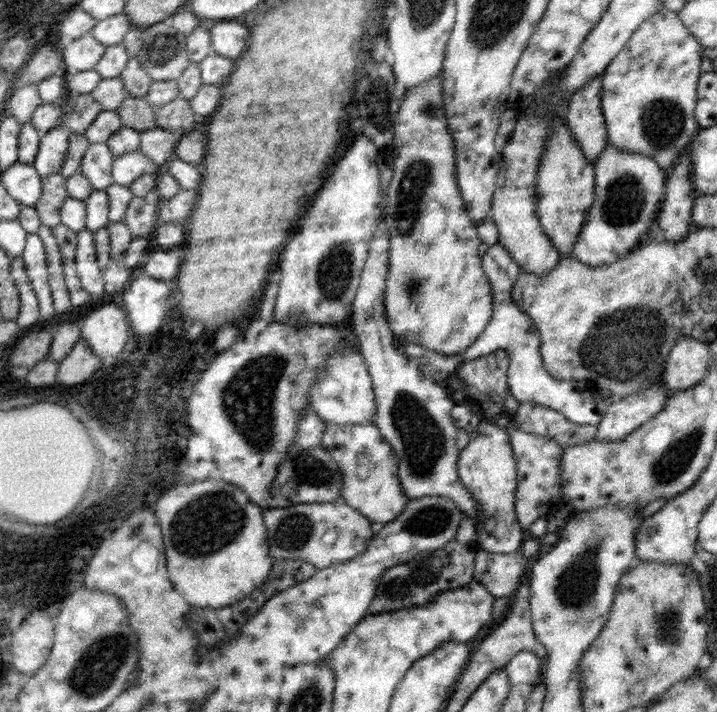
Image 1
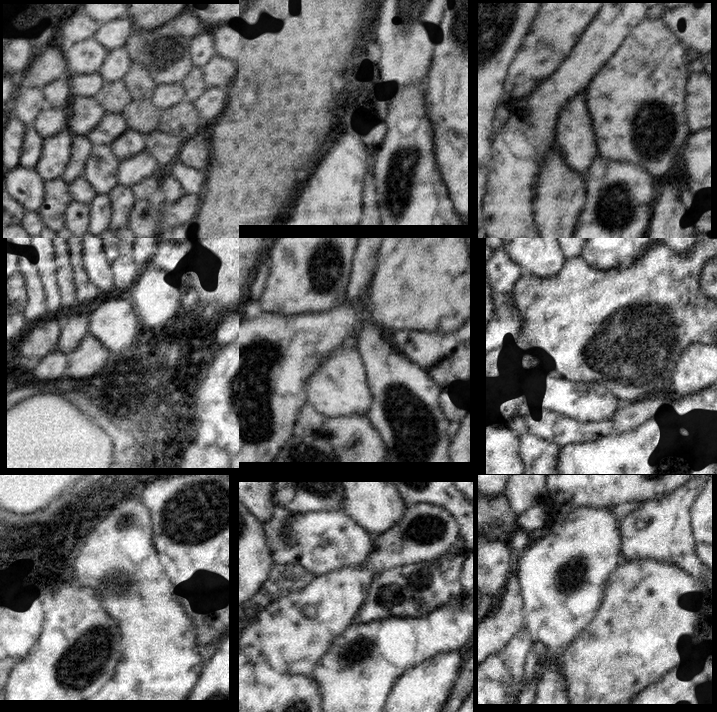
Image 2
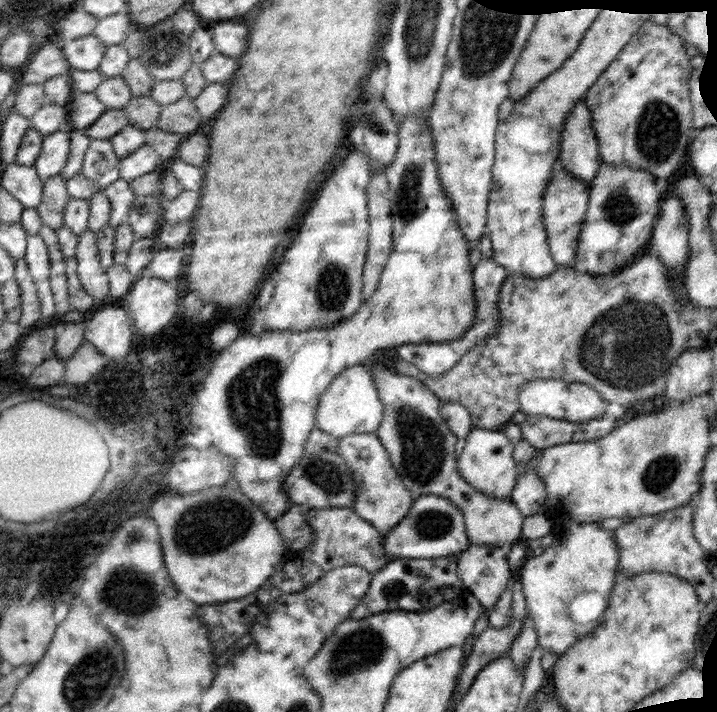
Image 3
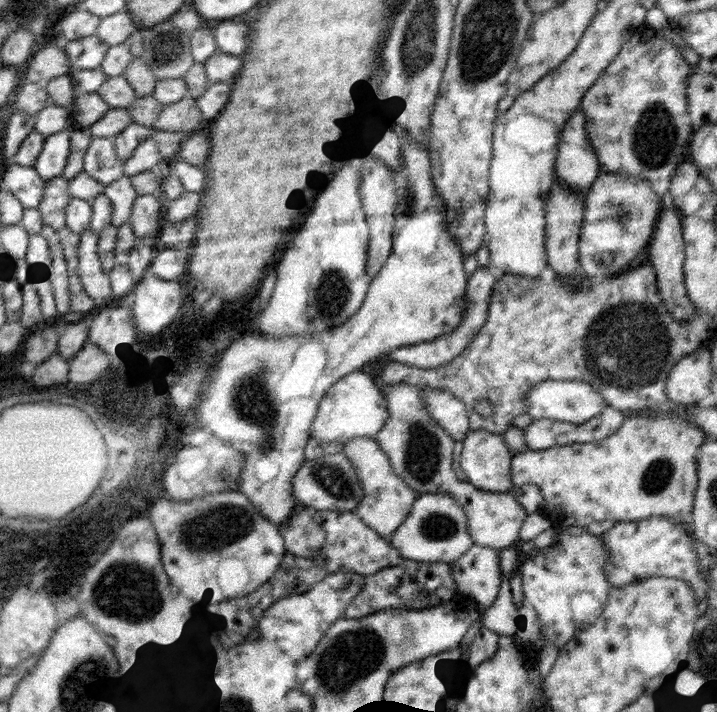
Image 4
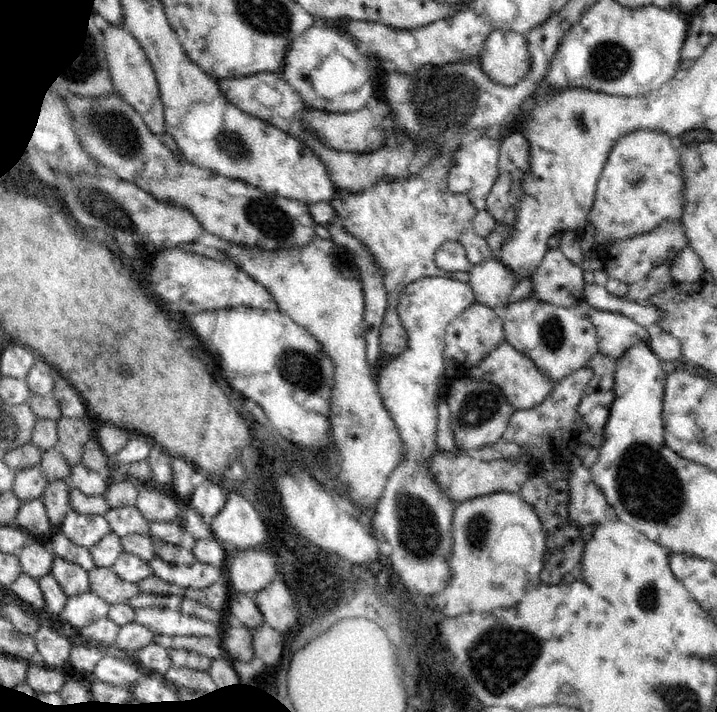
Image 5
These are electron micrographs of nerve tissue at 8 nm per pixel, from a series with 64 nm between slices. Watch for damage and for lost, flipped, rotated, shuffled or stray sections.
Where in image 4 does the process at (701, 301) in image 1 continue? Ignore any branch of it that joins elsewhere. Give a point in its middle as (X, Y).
(617, 335)

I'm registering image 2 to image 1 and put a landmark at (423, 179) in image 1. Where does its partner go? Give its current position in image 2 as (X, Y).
(413, 166)

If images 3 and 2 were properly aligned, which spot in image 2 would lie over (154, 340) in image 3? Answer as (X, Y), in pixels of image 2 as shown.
(161, 332)

